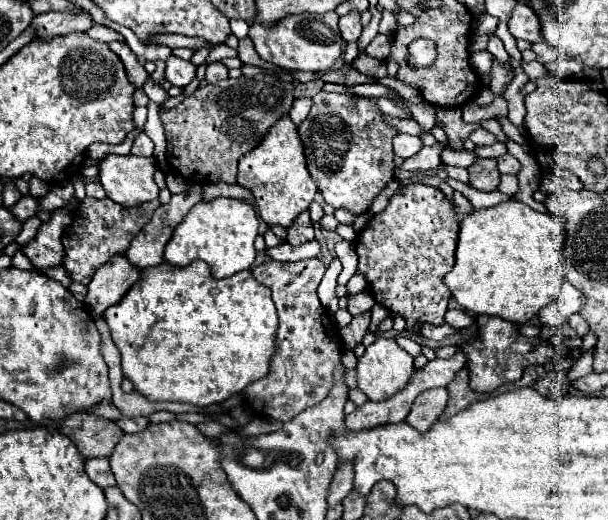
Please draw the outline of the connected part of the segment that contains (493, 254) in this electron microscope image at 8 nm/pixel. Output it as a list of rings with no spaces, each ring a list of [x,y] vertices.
[[[505,201],[495,207],[477,209],[469,213],[461,221],[457,251],[455,251],[455,267],[443,277],[443,283],[449,287],[453,299],[473,315],[491,315],[501,317],[511,323],[527,323],[533,319],[547,303],[551,303],[561,283],[565,283],[565,243],[563,245],[565,221],[561,217],[549,213],[537,213],[529,205],[521,201]]]

